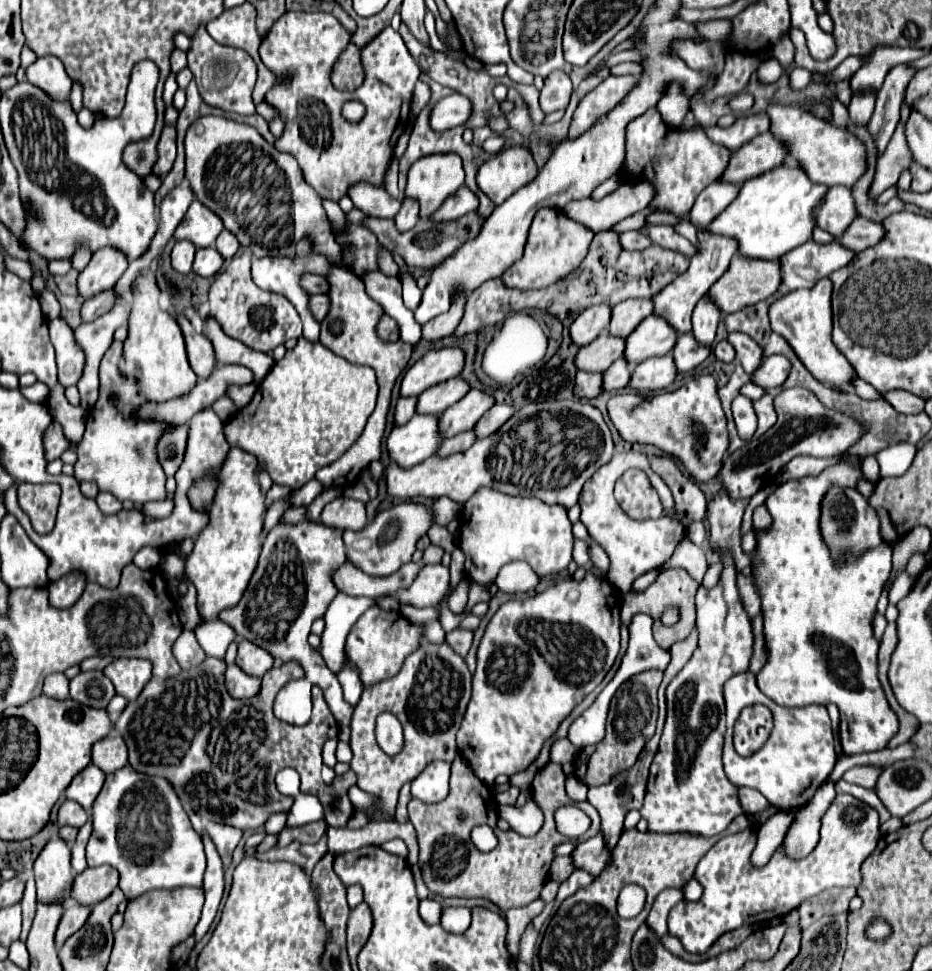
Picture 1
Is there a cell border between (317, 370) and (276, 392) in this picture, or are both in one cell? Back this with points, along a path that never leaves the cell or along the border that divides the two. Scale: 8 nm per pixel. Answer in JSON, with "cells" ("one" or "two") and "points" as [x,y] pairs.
{"cells":"one","points":[[297,377]]}

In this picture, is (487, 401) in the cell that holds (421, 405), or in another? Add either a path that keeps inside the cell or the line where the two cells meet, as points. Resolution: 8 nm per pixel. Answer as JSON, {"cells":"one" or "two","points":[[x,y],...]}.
{"cells":"two","points":[[438,417],[446,408],[459,402],[471,389]]}

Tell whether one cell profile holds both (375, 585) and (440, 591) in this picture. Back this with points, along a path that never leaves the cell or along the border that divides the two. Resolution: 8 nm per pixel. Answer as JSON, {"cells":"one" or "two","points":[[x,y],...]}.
{"cells":"two","points":[[397,598],[400,590],[408,589],[414,583],[420,570],[440,563]]}

